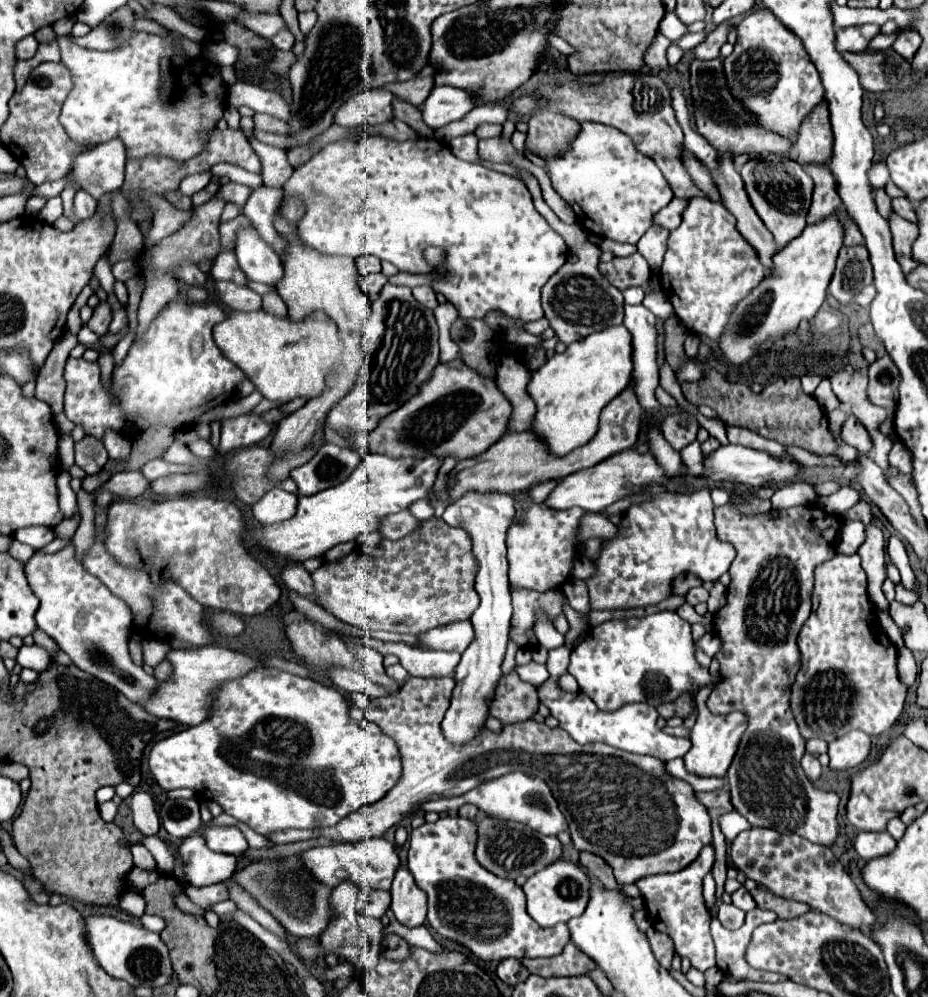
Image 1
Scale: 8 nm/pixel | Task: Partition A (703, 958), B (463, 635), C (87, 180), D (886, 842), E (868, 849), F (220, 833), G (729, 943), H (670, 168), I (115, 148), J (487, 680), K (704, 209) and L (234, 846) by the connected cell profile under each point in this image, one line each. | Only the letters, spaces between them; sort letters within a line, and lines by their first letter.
A
B
C I
D E
F L
G
H
J
K

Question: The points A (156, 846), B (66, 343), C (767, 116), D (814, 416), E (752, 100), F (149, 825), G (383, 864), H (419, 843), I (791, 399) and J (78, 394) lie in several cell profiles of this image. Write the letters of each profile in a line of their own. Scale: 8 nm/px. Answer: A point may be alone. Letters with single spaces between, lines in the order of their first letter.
A
B
C E
D I
F
G
H
J

